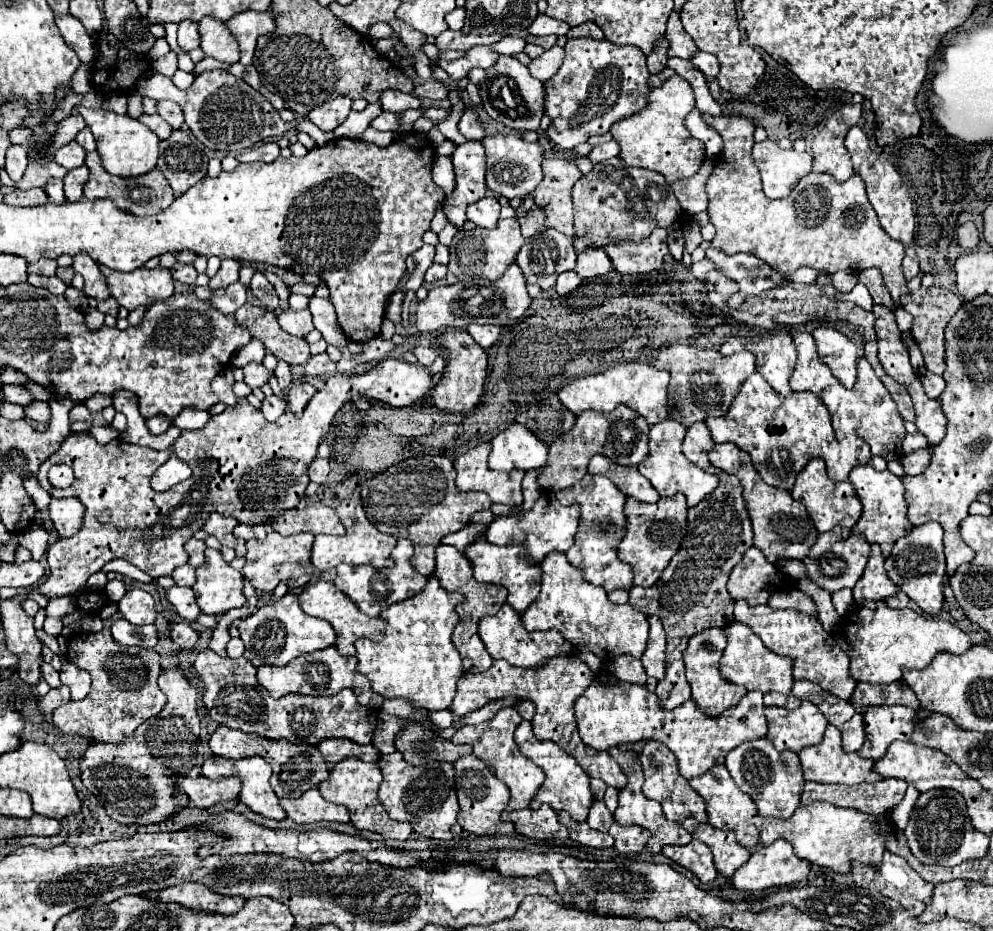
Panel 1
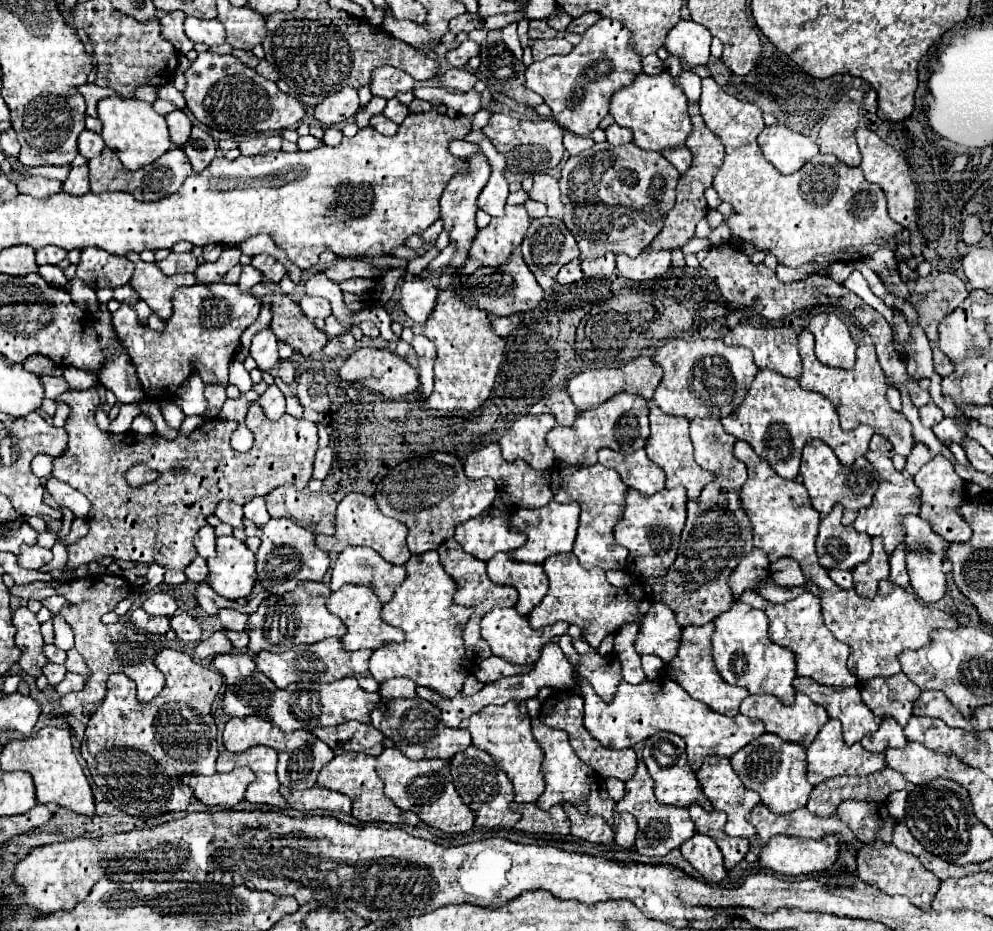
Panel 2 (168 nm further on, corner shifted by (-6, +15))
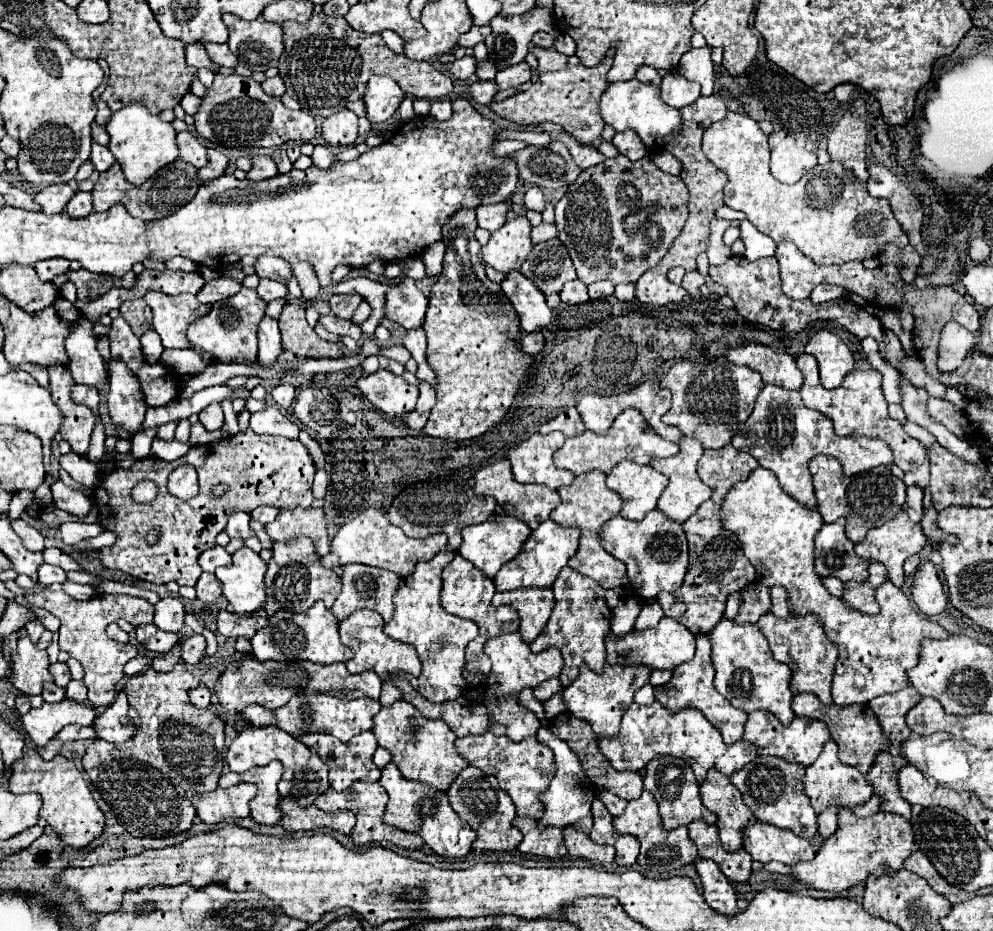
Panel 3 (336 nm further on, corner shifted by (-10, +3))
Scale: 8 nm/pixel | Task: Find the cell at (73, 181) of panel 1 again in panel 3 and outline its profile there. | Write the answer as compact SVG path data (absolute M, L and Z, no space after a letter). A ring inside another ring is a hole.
M78 192L66 206L66 214L70 218L84 218L92 214L92 194L90 192Z

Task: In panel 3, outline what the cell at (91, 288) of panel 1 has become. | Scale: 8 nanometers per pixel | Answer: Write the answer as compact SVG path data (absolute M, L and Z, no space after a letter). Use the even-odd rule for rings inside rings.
M84 268L70 270L66 276L76 286L80 302L92 302L92 300L100 298L104 292L108 292L110 288L132 288L134 280L136 280L134 272L128 272L124 278L110 278L110 276L92 274Z

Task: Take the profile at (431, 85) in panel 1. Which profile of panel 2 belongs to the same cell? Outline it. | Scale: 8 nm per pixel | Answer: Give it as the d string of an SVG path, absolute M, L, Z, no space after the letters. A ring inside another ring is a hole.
M450 68L440 76L440 82L448 90L458 90L458 92L468 92L476 84L476 76L470 70L460 70L460 68Z

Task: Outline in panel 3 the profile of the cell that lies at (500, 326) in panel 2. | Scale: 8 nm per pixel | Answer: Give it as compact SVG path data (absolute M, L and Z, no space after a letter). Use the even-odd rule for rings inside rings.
M522 332L520 344L522 344L522 352L526 352L526 354L530 354L530 356L536 356L536 354L542 352L544 334L542 334L542 332L532 332L532 334Z

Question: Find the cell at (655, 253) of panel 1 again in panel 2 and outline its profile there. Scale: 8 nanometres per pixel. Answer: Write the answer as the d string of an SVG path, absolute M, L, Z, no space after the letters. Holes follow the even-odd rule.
M652 246L644 248L636 258L626 254L616 256L618 272L630 280L650 280L662 276L670 268L670 250L654 250Z

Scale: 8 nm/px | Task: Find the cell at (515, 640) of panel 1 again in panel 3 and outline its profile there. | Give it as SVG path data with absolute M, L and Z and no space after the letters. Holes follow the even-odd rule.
M512 632L508 636L496 636L496 638L488 640L484 652L492 662L492 670L490 670L490 676L486 680L486 686L488 686L490 694L482 694L484 700L480 700L488 708L488 714L492 718L488 730L496 736L508 736L512 742L522 742L528 736L536 736L536 732L540 728L540 722L530 710L526 710L524 706L518 704L518 694L524 688L536 688L544 680L560 676L562 666L564 666L564 660L562 660L560 652L556 648L548 648L540 654L534 654L522 642L518 632Z

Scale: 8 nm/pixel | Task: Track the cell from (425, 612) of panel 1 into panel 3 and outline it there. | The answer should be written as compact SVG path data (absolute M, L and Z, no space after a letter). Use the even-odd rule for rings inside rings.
M442 550L430 562L418 564L416 570L408 578L402 578L398 592L394 596L394 616L384 626L384 632L390 638L412 644L418 650L418 656L422 662L422 674L418 678L410 676L408 680L426 700L434 704L456 700L460 694L466 692L466 684L462 678L464 648L468 646L470 640L478 636L476 624L472 624L470 620L452 616L444 612L444 608L440 606L442 570L450 564L454 556L456 556L454 550Z

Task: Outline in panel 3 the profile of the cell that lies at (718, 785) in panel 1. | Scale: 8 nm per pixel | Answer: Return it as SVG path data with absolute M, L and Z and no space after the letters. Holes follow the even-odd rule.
M708 770L706 780L700 784L700 796L704 806L718 816L720 842L726 852L736 852L742 848L742 832L746 826L756 822L748 806L742 804L740 790L730 782L728 776Z

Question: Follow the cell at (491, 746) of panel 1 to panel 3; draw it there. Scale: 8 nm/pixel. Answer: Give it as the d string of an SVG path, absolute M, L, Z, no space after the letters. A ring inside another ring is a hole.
M484 732L480 736L458 738L456 748L458 754L470 762L470 766L476 766L484 774L492 774L498 778L500 788L514 800L516 814L520 818L540 820L540 816L544 814L544 806L540 804L540 794L550 786L556 774L554 756L548 746L540 744L536 738L528 738L522 740L520 744L512 744L508 736L492 736L492 732Z

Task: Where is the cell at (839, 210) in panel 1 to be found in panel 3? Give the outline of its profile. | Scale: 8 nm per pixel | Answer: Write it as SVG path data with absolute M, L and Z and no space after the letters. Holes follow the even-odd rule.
M728 112L724 120L712 124L704 132L702 152L708 156L710 162L714 162L718 168L722 168L728 174L728 184L724 188L726 206L730 206L732 210L742 210L748 216L748 220L762 234L768 234L776 244L784 240L794 242L816 264L846 264L850 260L866 260L878 256L886 244L895 244L900 248L909 244L907 235L902 232L902 226L892 216L890 204L886 200L872 198L866 190L866 184L862 184L840 162L814 166L794 186L784 186L782 182L778 182L768 170L768 160L770 160L768 136L758 128L758 122L748 116Z

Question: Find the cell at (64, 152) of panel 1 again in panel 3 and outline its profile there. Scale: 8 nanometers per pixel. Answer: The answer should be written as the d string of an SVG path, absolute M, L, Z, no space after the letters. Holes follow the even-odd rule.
M92 144L92 154L90 154L90 160L94 162L94 168L98 170L98 172L104 172L104 170L108 170L116 160L114 160L114 156L112 156L112 152L106 148L106 146L100 146L100 144Z

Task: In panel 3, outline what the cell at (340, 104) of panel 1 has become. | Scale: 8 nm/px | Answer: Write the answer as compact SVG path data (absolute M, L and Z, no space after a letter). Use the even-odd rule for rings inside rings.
M340 110L328 116L322 124L322 138L330 146L350 146L358 138L358 116L350 110Z

